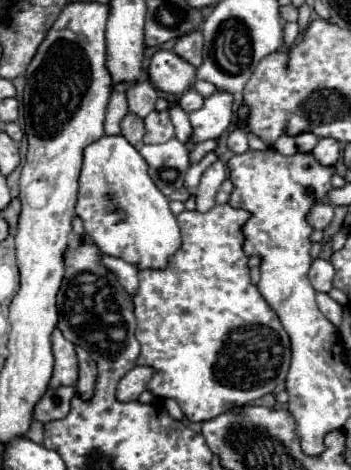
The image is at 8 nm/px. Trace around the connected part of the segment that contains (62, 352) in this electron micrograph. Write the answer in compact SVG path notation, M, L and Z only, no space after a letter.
M57 328L53 330L53 356L55 356L55 368L53 368L53 378L49 382L49 388L77 384L75 346L69 340L65 340L61 330Z

